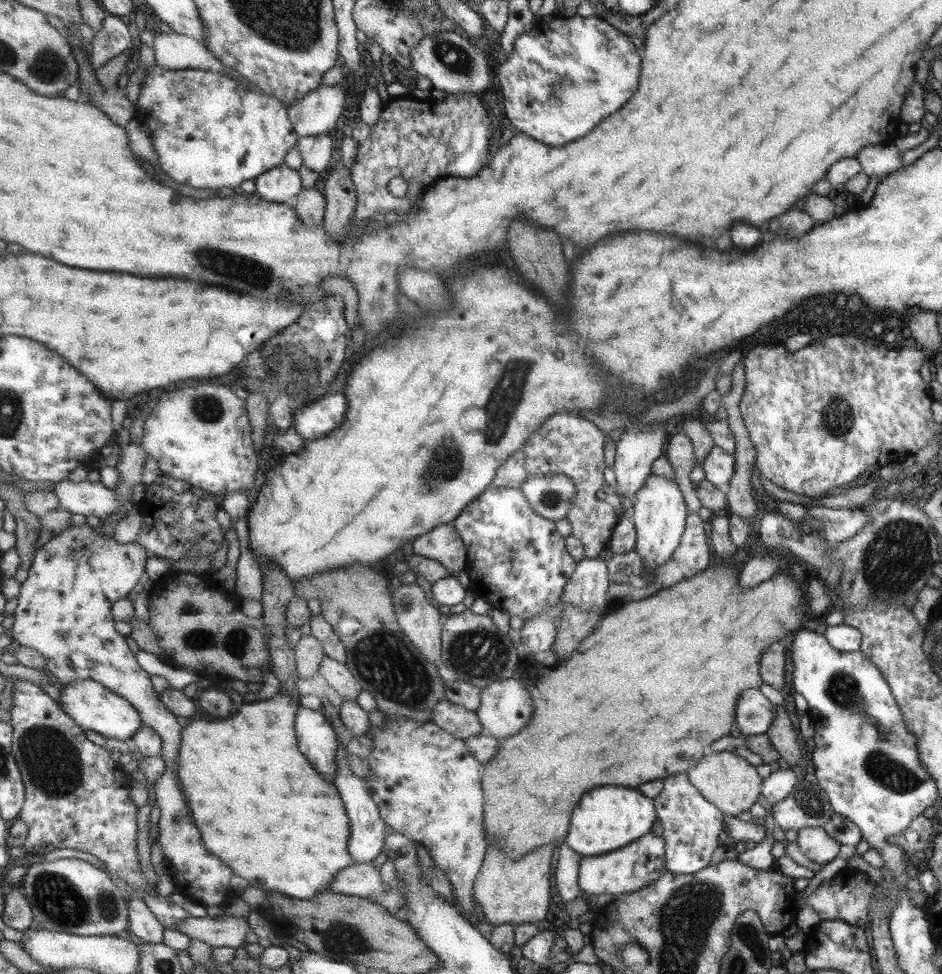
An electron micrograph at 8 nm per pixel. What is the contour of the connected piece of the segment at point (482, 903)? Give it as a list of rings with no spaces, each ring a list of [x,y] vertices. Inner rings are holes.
[[[547,844],[543,848],[537,848],[530,854],[521,857],[519,861],[507,859],[497,845],[489,845],[483,864],[479,867],[477,878],[474,880],[473,899],[476,909],[483,913],[487,923],[500,926],[501,924],[535,923],[543,920],[549,908],[549,896],[551,896],[551,882],[549,882],[549,870],[551,870],[551,852],[553,844]]]

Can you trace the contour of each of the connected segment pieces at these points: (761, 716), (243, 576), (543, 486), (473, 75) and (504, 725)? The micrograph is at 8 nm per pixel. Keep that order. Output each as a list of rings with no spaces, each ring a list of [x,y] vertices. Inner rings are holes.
[[[748,688],[738,694],[734,722],[742,736],[765,733],[773,715],[774,705],[758,688]]]
[[[236,518],[234,522],[241,555],[237,563],[237,580],[235,591],[238,598],[253,598],[261,602],[264,591],[264,574],[262,565],[250,548],[250,530],[248,518]]]
[[[529,475],[519,489],[534,512],[547,520],[564,518],[576,498],[574,480],[567,475]]]
[[[441,31],[438,34],[428,34],[423,36],[409,51],[410,67],[417,74],[425,76],[430,80],[433,89],[443,90],[448,94],[456,92],[481,92],[488,84],[488,61],[483,57],[472,41],[457,32]]]
[[[516,677],[501,678],[495,682],[490,682],[479,691],[479,706],[475,710],[475,716],[481,725],[481,735],[492,736],[501,740],[506,736],[514,735],[522,729],[531,716],[534,706],[529,693]]]

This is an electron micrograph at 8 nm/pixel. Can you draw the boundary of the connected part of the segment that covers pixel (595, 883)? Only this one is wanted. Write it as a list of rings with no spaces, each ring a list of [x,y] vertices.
[[[649,832],[641,839],[627,844],[626,847],[619,848],[601,856],[583,856],[579,860],[577,871],[577,886],[580,892],[599,896],[599,894],[623,895],[647,886],[657,880],[659,876],[665,874],[665,842],[661,836]]]

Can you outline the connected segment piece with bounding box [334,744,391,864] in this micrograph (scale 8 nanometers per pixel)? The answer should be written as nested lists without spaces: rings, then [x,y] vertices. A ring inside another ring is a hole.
[[[340,744],[338,752],[339,770],[337,779],[335,779],[335,787],[339,790],[347,815],[351,818],[351,842],[349,842],[349,853],[353,857],[353,863],[365,864],[373,862],[383,850],[385,850],[385,842],[391,837],[388,825],[381,817],[379,806],[375,800],[371,799],[369,791],[367,791],[367,782],[353,774],[348,767],[348,750]]]

